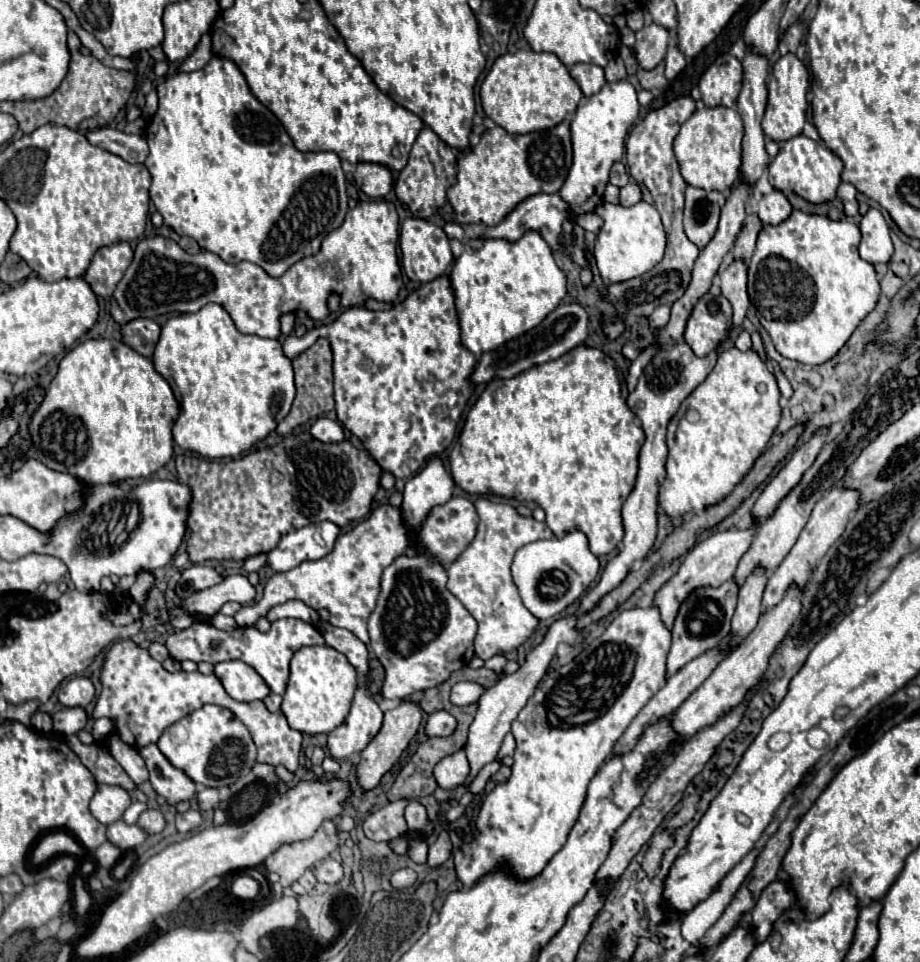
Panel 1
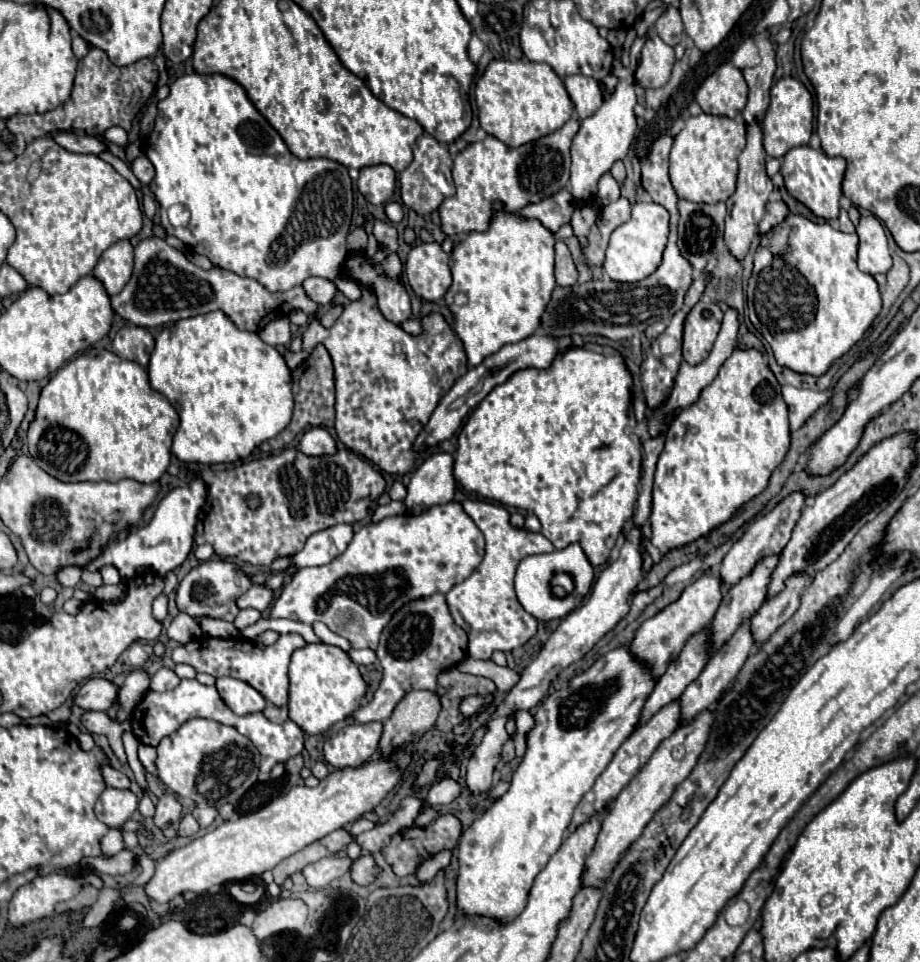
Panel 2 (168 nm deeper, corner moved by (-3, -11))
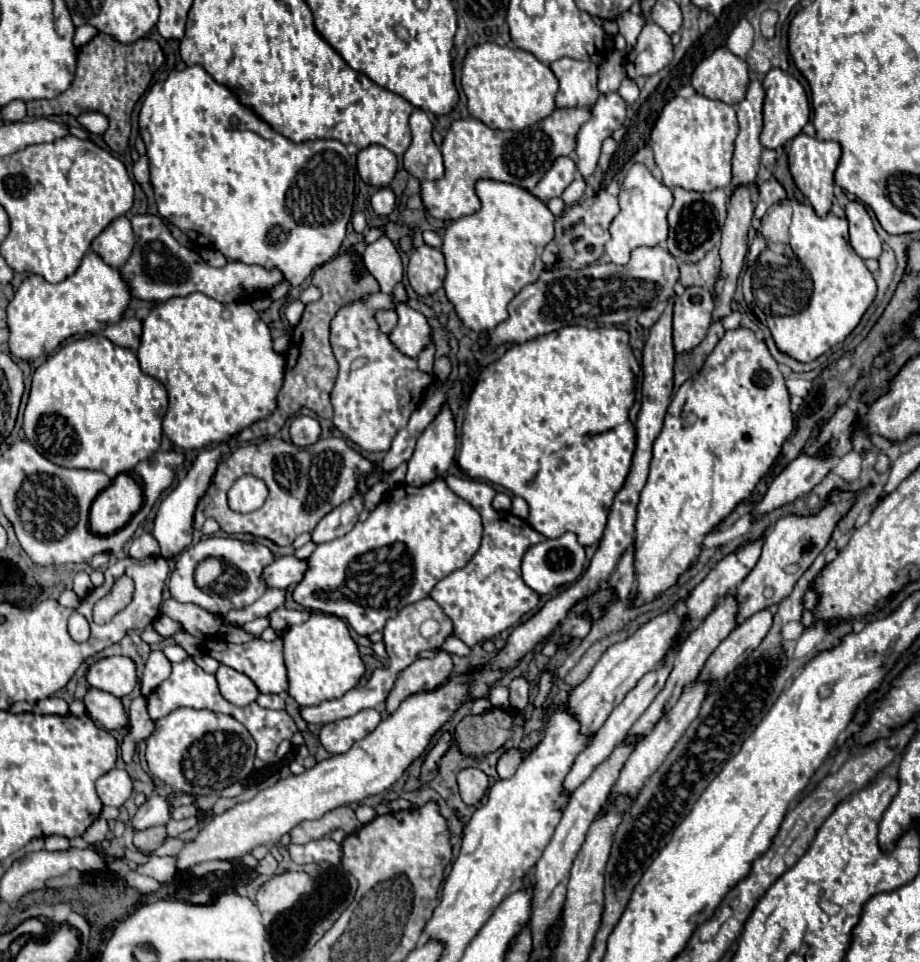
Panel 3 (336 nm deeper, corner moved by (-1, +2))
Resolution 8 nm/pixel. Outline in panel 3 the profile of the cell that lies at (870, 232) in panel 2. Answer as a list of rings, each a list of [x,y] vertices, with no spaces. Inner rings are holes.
[[[849,202],[845,206],[849,220],[849,244],[861,258],[879,258],[881,256],[881,238],[875,230],[873,218],[861,202]]]

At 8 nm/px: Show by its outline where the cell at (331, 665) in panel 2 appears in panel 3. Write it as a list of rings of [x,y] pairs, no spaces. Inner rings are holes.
[[[311,614],[305,624],[291,626],[283,634],[283,644],[289,696],[295,698],[299,706],[317,706],[323,700],[337,700],[355,688],[365,674],[365,666],[347,624],[331,614]]]

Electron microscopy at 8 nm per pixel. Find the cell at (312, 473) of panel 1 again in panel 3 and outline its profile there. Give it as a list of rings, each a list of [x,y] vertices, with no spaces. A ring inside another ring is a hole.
[[[279,438],[241,446],[219,464],[211,486],[197,506],[195,528],[199,530],[207,518],[213,518],[227,534],[253,534],[259,538],[267,538],[277,546],[289,546],[299,534],[311,532],[325,514],[355,496],[355,492],[359,490],[359,478],[365,480],[375,472],[377,466],[355,452],[351,446],[347,446],[343,438],[319,440],[315,442],[315,446],[307,448],[299,448]],[[243,474],[261,478],[269,488],[265,504],[251,514],[233,512],[227,504],[229,488]]]

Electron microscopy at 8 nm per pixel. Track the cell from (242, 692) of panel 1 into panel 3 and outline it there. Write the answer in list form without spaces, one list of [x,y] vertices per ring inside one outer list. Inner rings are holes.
[[[221,664],[215,676],[217,676],[223,698],[229,700],[231,704],[247,706],[247,704],[255,702],[255,698],[259,696],[259,688],[253,684],[253,680],[229,666]]]

